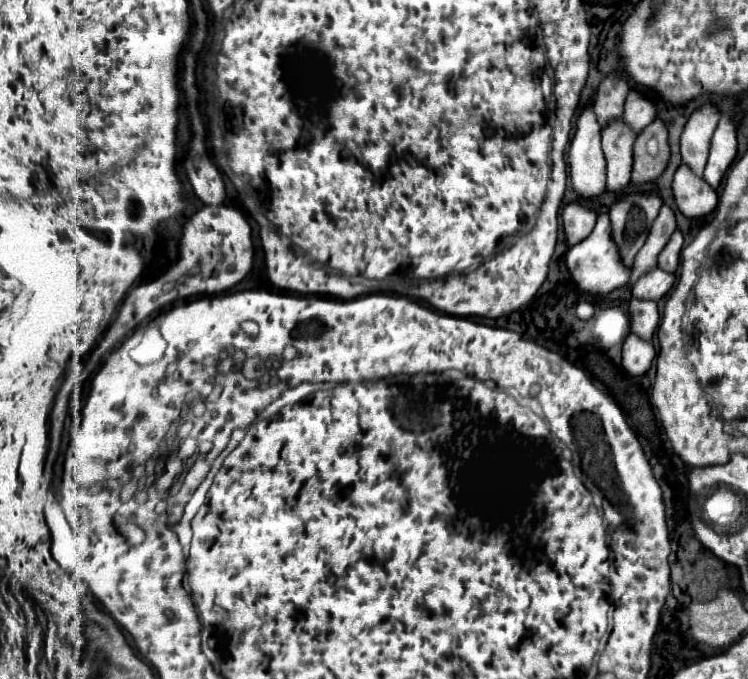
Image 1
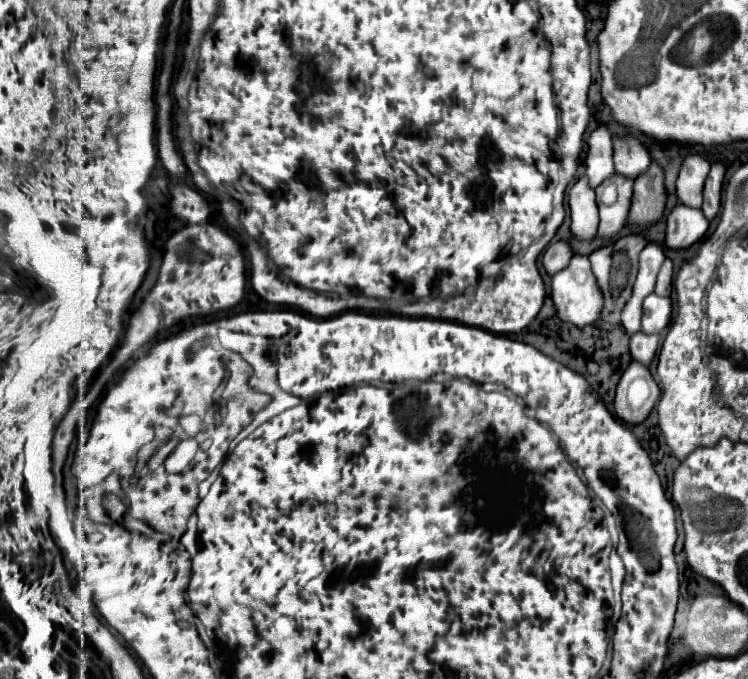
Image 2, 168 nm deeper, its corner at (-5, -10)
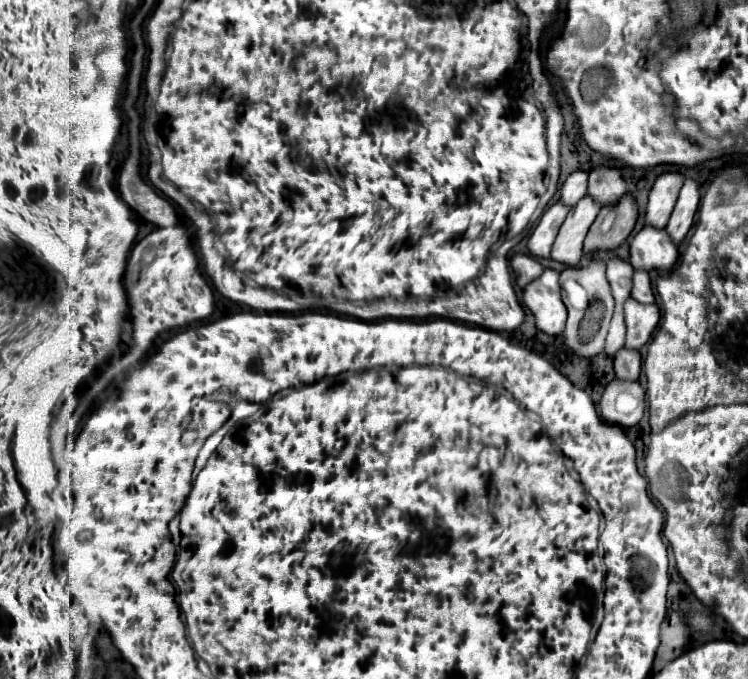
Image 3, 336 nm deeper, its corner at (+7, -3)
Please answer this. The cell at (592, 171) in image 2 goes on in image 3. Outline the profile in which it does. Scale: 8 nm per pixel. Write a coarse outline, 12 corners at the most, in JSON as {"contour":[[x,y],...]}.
{"contour":[[572,173],[562,187],[560,203],[576,205],[586,195],[588,173]]}

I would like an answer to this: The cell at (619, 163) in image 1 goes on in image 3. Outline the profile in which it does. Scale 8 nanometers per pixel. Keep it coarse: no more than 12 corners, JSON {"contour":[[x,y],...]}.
{"contour":[[590,197],[568,211],[550,259],[576,267],[600,207]]}

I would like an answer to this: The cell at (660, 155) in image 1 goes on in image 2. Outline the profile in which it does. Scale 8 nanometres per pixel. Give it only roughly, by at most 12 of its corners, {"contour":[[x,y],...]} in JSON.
{"contour":[[652,162],[634,182],[628,222],[652,224],[666,206],[664,168]]}

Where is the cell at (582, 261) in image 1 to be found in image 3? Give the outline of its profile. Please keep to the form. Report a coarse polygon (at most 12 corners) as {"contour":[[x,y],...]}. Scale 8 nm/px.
{"contour":[[558,271],[524,287],[522,305],[536,327],[560,335],[566,307]]}

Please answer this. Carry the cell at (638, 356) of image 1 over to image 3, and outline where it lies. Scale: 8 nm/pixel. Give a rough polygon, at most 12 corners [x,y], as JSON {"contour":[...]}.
{"contour":[[614,379],[600,415],[624,429],[644,415],[640,383]]}

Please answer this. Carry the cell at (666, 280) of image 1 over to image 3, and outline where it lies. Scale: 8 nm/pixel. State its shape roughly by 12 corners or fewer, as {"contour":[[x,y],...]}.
{"contour":[[624,303],[624,349],[642,349],[660,321],[658,307]]}

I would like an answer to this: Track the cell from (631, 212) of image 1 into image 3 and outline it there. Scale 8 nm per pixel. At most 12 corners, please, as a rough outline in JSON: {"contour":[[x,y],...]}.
{"contour":[[604,263],[568,267],[590,297],[582,311],[568,307],[564,343],[590,359],[604,349],[614,299]]}

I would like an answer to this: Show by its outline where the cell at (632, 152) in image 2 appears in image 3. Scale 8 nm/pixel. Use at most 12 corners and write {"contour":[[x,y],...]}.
{"contour":[[596,167],[588,179],[588,197],[606,207],[626,191],[622,171]]}

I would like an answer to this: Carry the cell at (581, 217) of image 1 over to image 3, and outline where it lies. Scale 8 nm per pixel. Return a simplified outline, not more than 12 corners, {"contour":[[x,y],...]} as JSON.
{"contour":[[528,253],[514,255],[510,269],[516,285],[526,287],[544,269]]}

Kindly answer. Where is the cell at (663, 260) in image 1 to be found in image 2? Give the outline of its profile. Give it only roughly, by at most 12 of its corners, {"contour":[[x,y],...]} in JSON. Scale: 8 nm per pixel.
{"contour":[[666,258],[660,268],[656,290],[658,296],[672,292],[672,260]]}

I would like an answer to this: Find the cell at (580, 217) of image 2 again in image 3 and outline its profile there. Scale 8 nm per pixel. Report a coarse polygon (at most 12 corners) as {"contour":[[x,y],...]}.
{"contour":[[554,203],[536,223],[528,253],[548,259],[556,231],[570,207]]}

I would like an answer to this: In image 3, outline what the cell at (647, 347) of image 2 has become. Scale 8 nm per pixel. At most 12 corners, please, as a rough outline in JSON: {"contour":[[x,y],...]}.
{"contour":[[620,349],[614,357],[618,379],[636,381],[640,353]]}

